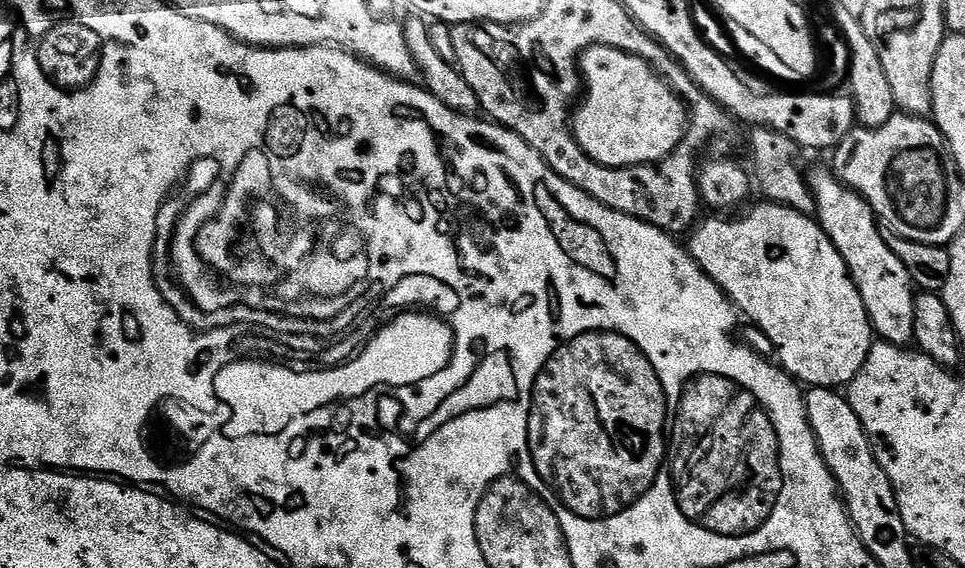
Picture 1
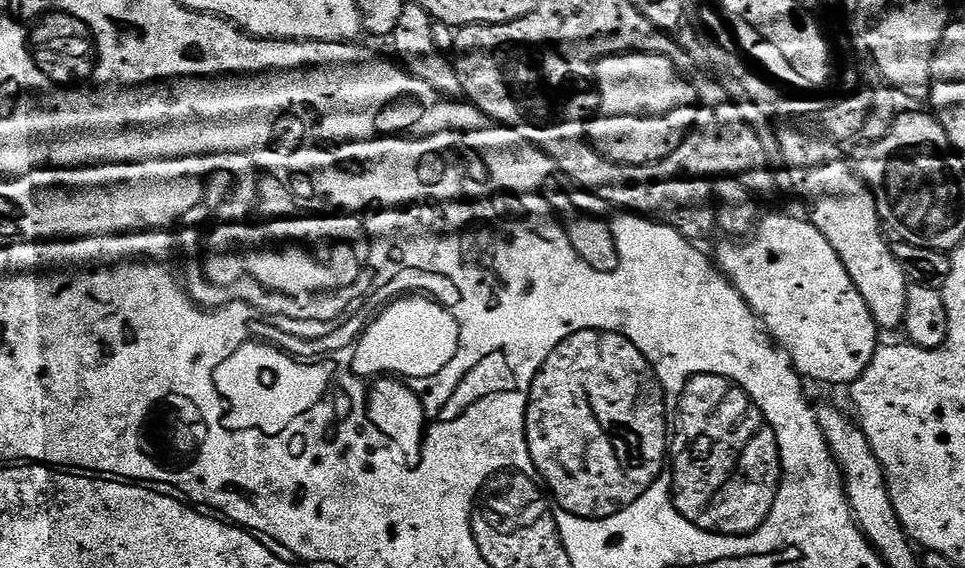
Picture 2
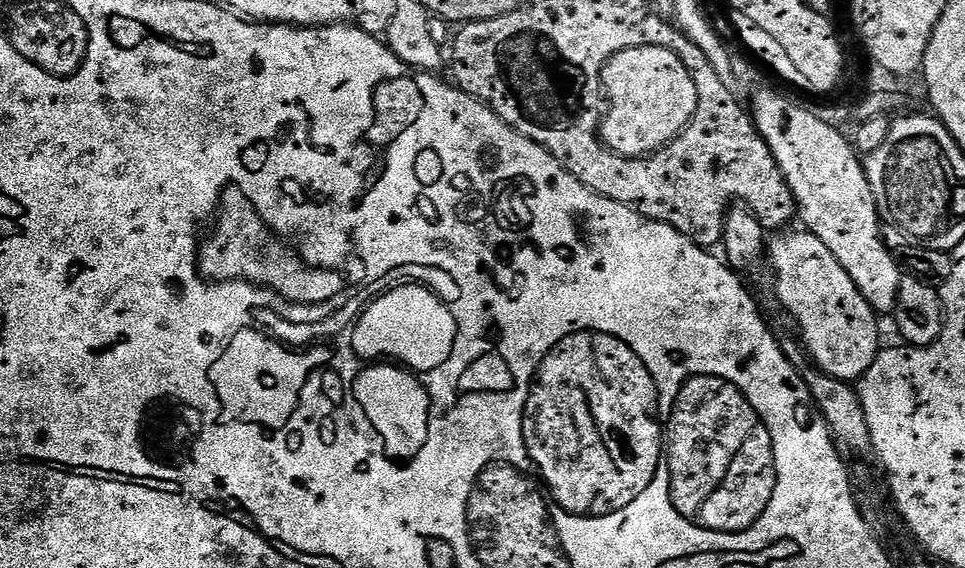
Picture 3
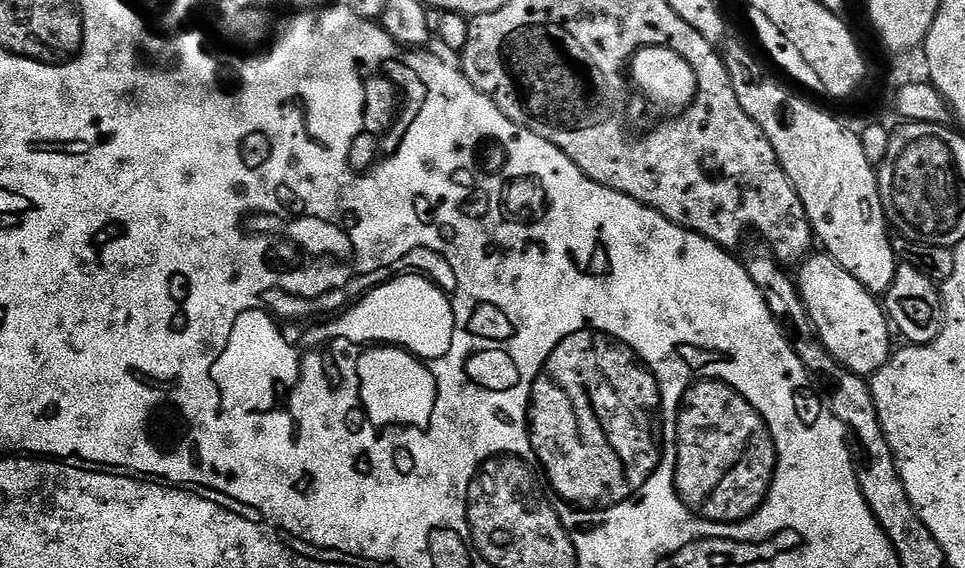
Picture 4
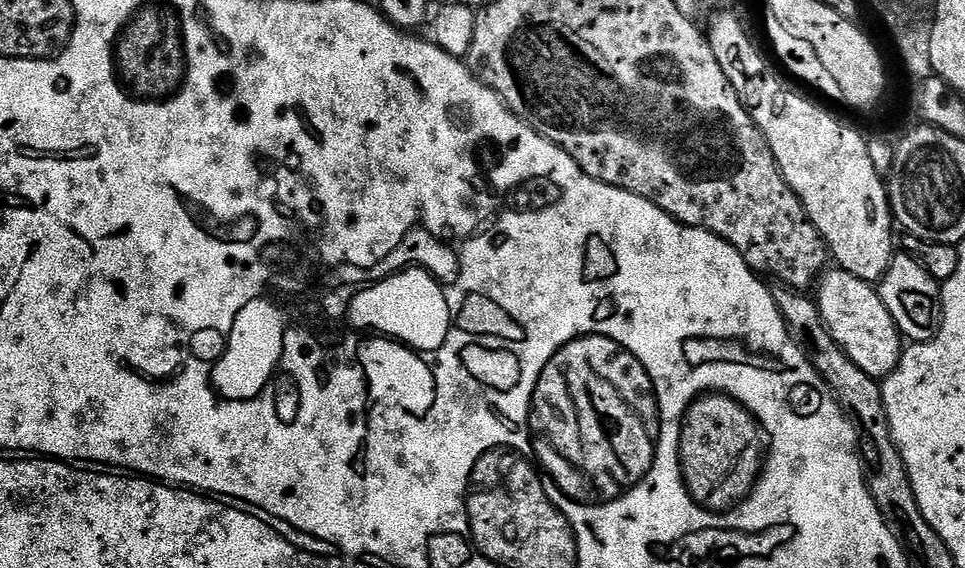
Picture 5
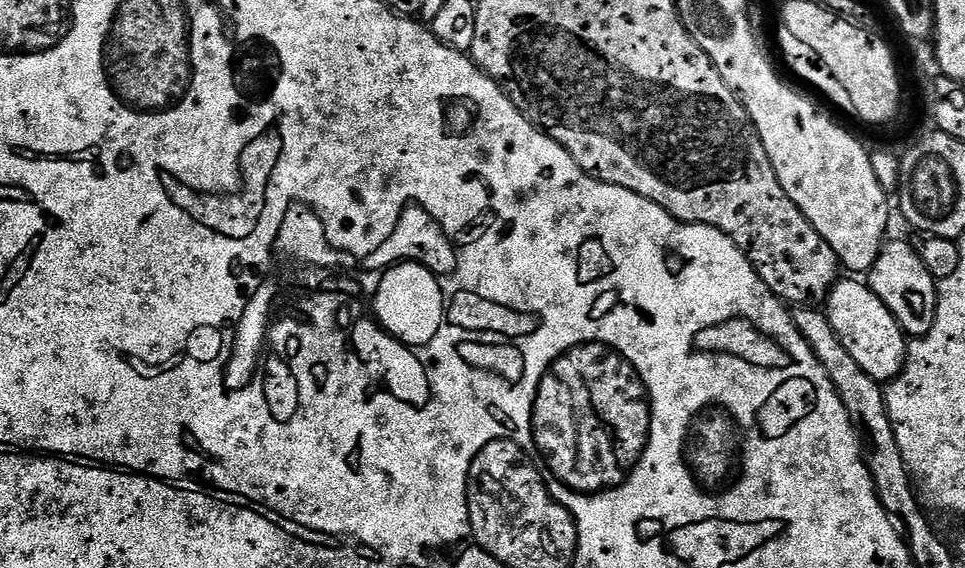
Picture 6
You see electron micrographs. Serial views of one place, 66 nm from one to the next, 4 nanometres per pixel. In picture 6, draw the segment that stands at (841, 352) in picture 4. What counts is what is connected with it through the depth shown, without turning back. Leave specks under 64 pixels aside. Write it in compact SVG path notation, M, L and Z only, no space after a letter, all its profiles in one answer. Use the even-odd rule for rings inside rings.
M841 279L837 282L828 296L826 301L828 321L834 326L834 334L838 334L842 346L846 346L846 350L850 350L850 358L854 358L854 362L858 362L858 366L862 366L862 370L866 370L866 374L870 374L870 378L881 382L891 382L904 369L906 333L900 328L900 323L894 318L894 314L890 314L890 310L872 293L872 289L868 287L867 283L860 281L859 284L856 281L859 279L848 279L852 280Z

